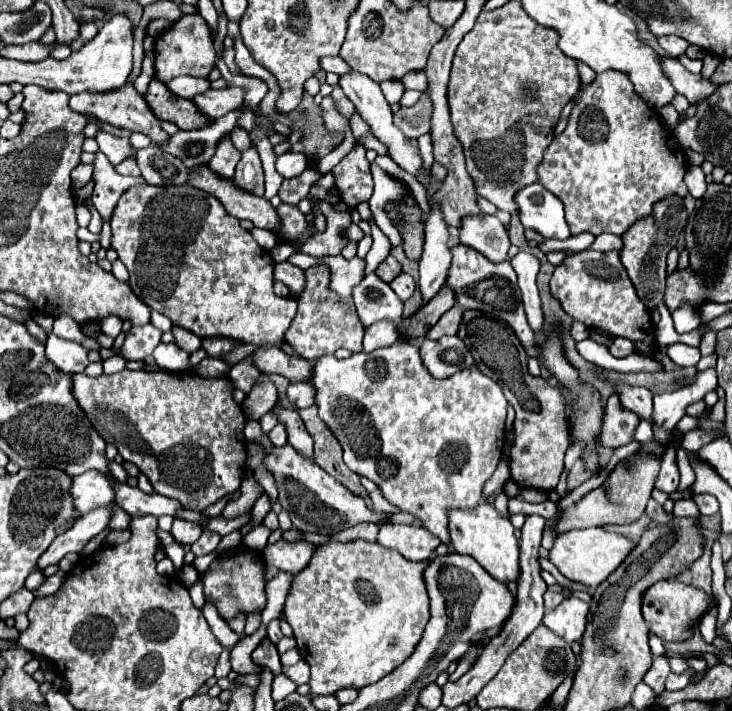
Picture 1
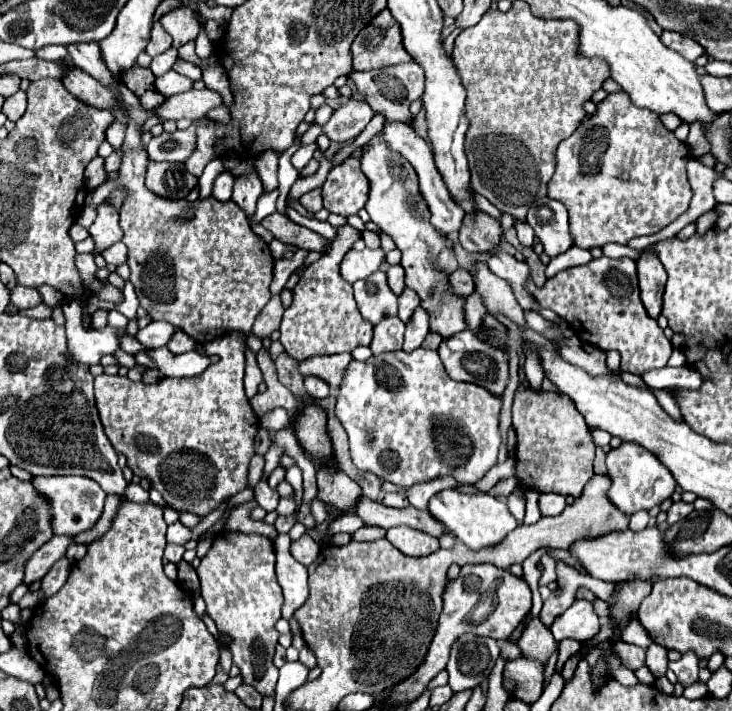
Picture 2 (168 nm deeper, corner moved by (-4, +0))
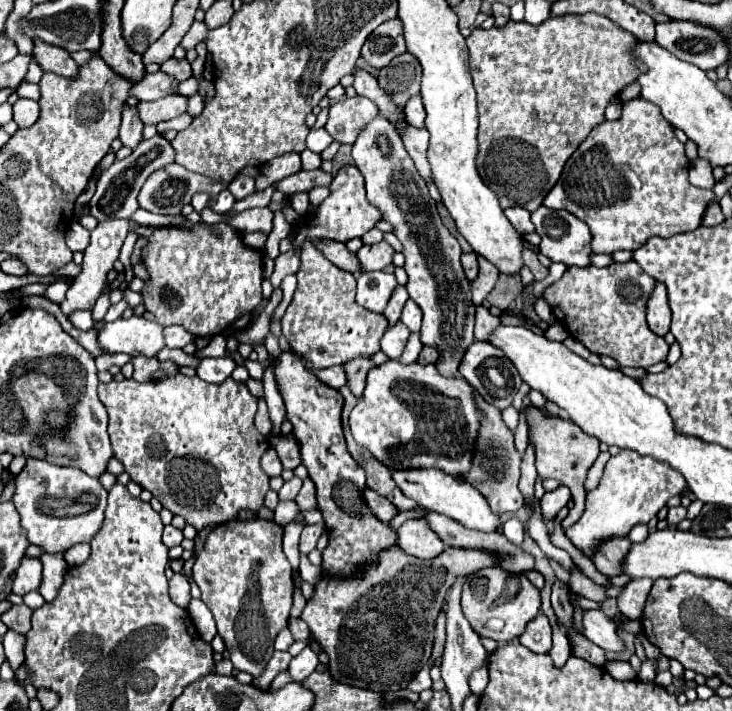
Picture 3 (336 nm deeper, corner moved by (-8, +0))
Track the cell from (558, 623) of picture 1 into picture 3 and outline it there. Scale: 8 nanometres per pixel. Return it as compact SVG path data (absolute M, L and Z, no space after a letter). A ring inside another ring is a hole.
M583 611L583 635L607 651L621 651L623 641L617 635L617 625L603 611Z

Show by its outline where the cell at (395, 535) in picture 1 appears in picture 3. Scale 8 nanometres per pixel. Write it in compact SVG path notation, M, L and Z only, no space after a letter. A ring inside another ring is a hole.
M407 519L397 529L397 545L407 555L419 559L433 559L445 549L443 541L427 527L425 519Z

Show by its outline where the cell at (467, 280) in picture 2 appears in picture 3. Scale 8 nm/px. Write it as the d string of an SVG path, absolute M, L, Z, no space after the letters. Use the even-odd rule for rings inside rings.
M467 253L461 257L461 265L463 265L463 271L467 275L469 281L473 281L477 277L477 271L479 271L479 265L477 265L477 255L475 253Z

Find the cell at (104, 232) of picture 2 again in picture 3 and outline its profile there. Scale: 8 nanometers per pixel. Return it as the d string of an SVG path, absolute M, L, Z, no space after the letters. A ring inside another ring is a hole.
M109 219L109 221L101 221L93 231L91 231L91 243L85 249L85 259L83 259L83 271L75 277L73 285L67 291L65 301L59 305L61 311L65 315L69 315L75 309L93 309L97 297L101 295L103 287L107 285L107 273L109 269L113 269L113 263L119 257L121 245L127 237L127 233L131 231L131 221L129 219Z

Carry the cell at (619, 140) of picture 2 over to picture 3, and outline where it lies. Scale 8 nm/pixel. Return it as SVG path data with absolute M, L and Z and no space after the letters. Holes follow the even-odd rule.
M637 97L623 103L619 119L593 127L575 155L567 159L561 179L547 193L543 205L567 209L585 221L591 229L593 253L635 251L655 235L671 237L701 225L713 191L693 187L687 173L689 159L685 157L685 145L673 135L659 107ZM623 165L629 165L639 175L643 183L641 191L633 191L627 185Z

